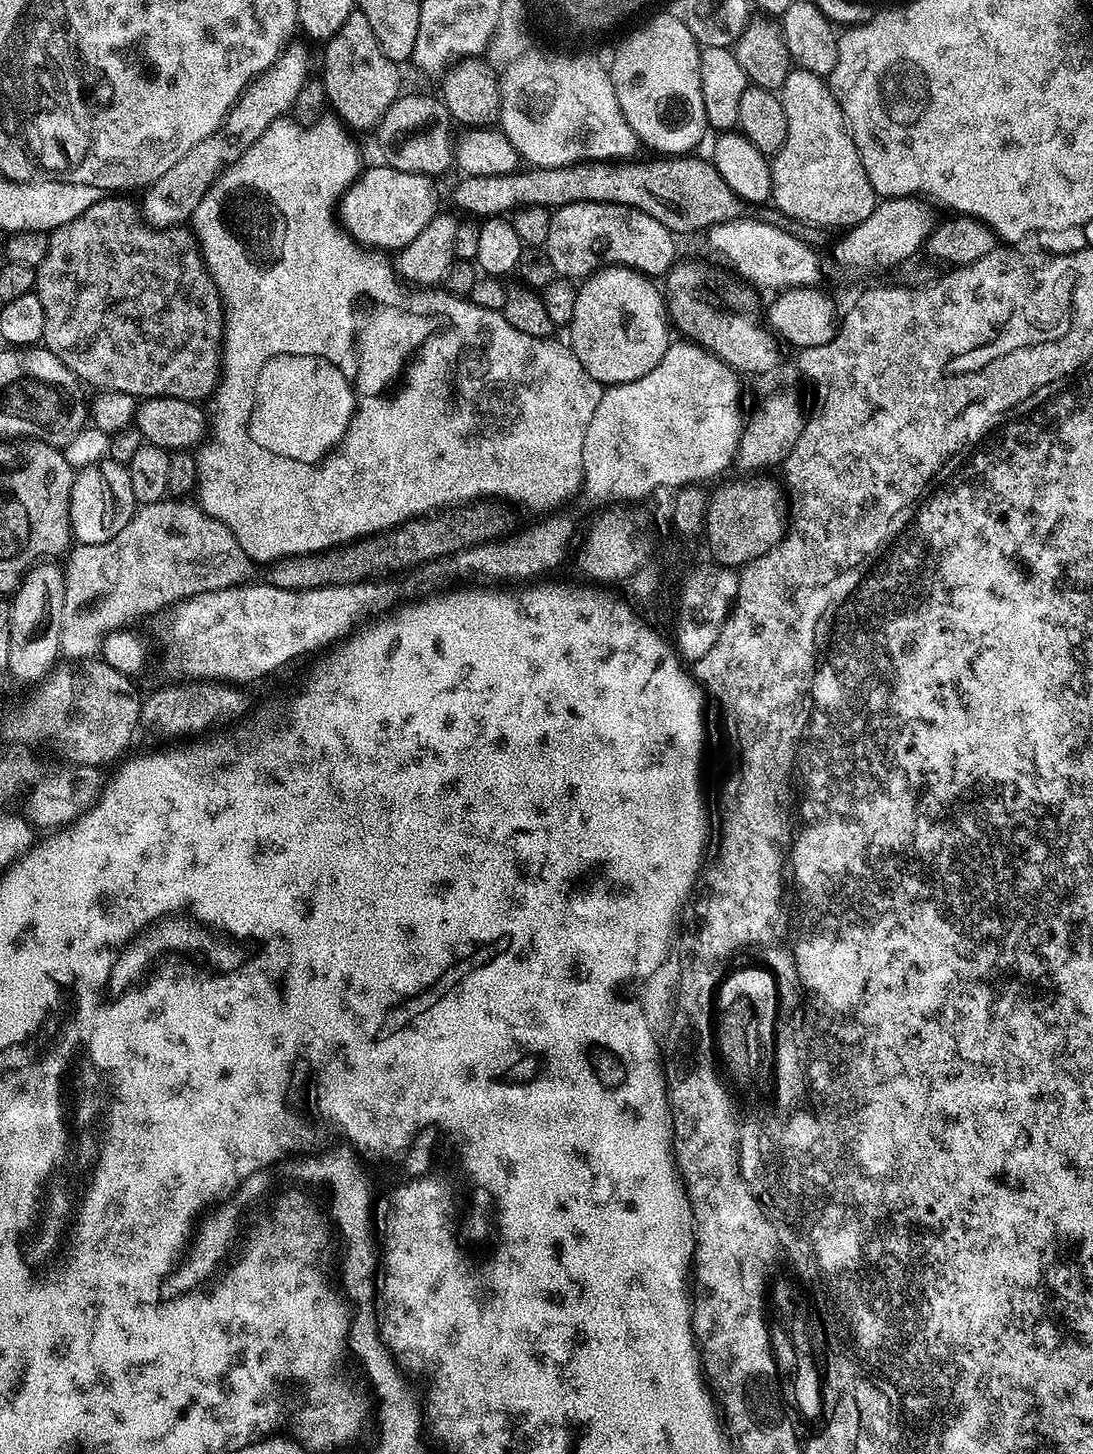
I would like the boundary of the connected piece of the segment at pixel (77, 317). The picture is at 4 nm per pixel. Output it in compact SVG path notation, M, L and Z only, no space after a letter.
M102 198L90 206L90 210L78 214L78 218L52 229L46 246L46 258L42 258L40 265L35 268L34 291L38 302L42 302L44 315L43 347L49 348L80 381L85 385L93 384L96 390L121 392L137 398L169 396L193 402L207 401L215 391L222 367L222 305L216 284L208 277L195 237L187 227L153 230L143 226L138 217L137 205L135 208L130 201L120 199L124 198Z

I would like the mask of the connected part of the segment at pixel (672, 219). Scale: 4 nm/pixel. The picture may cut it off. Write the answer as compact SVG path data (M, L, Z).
M685 154L683 156L669 156L667 158L652 158L656 160L640 160L641 158L632 158L627 162L613 162L610 160L585 160L582 164L570 164L568 166L558 166L557 168L533 168L529 167L528 172L517 170L506 174L505 176L464 176L461 179L461 184L456 188L456 204L464 212L472 218L487 218L489 216L498 216L501 214L508 214L513 211L517 206L525 204L537 204L549 210L555 210L573 204L574 202L606 202L607 204L625 204L631 208L641 208L646 214L650 214L650 218L658 218L658 222L662 222L662 226L666 226L674 234L681 234L680 232L700 232L714 227L716 224L725 224L731 220L741 219L742 201L738 194L734 194L734 190L730 190L730 186L726 186L726 182L722 182L722 174L718 174L718 170L712 165L711 159L704 158L699 160L699 155Z

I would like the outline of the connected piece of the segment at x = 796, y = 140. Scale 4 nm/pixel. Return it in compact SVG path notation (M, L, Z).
M793 67L784 85L778 89L778 95L782 102L782 110L786 110L788 129L784 132L784 141L780 143L780 149L774 153L770 160L770 175L772 178L772 194L770 200L776 211L780 213L781 217L788 219L789 216L792 222L799 222L821 230L827 230L827 228L847 230L851 228L852 225L860 224L866 218L870 218L870 214L878 202L878 197L874 186L870 186L870 178L866 178L866 166L862 166L862 158L854 146L851 134L848 133L848 123L844 121L840 104L834 98L834 94L829 89L825 77L814 74L810 70L802 70L801 68Z

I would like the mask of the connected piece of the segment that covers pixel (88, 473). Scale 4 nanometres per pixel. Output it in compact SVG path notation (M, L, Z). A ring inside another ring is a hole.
M110 459L99 460L79 469L72 477L70 490L70 526L76 544L110 542L137 510L134 490L130 490L130 474L125 465Z

